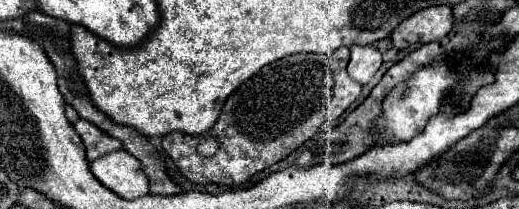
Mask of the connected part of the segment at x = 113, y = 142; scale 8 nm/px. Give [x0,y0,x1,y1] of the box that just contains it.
[75,119,121,161]

